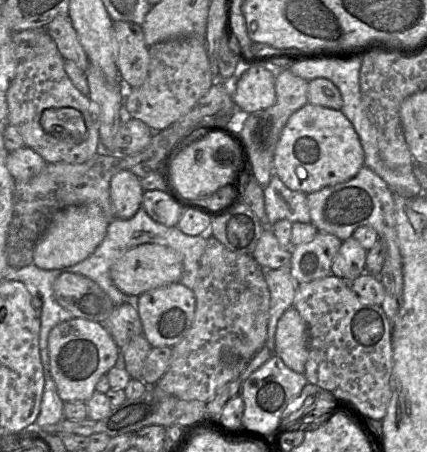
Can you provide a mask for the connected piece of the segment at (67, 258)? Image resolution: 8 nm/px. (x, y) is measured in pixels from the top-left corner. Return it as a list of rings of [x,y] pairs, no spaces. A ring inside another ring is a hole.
[[[95,203],[70,206],[56,212],[35,246],[32,264],[43,270],[55,270],[83,261],[102,242],[109,222],[101,208]]]

